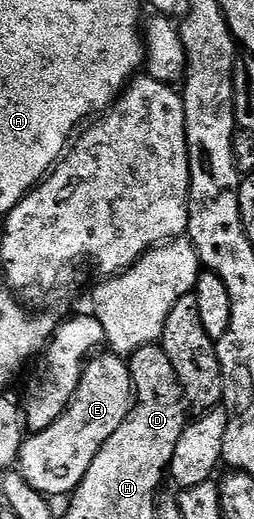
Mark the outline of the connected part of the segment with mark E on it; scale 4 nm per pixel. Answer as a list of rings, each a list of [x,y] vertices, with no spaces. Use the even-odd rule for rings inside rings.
[[[104,351],[100,357],[90,358],[83,368],[81,381],[71,400],[71,404],[66,408],[64,414],[53,424],[40,433],[28,436],[23,442],[21,456],[21,472],[23,478],[30,483],[34,489],[41,491],[48,499],[55,497],[66,498],[75,492],[75,489],[85,479],[97,451],[109,439],[109,435],[118,430],[133,409],[135,394],[130,369],[126,360],[118,353]]]

